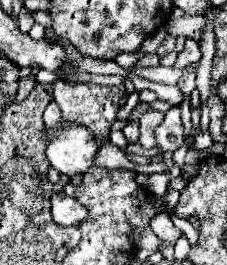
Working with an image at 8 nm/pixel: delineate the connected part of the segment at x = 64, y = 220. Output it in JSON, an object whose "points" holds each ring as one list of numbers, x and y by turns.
{"points":[[59,192,51,196,51,212,53,212,53,220,61,226,77,226,83,218,85,218,85,208,75,200,69,198,67,194]]}

